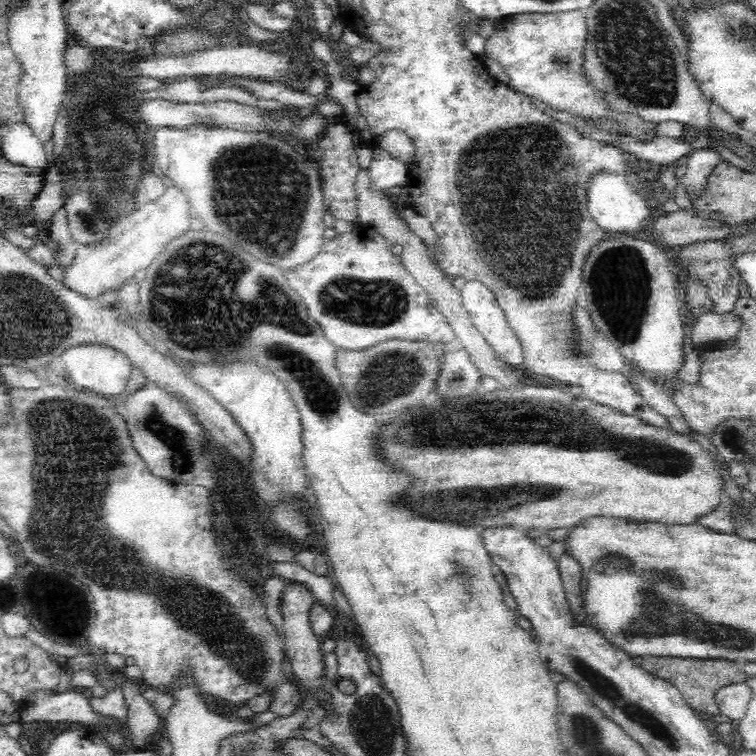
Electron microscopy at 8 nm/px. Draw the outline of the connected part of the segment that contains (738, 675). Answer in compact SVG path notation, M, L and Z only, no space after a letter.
M648 654L648 656L640 656L640 660L642 660L641 668L643 670L672 683L680 691L682 699L688 705L710 715L716 714L718 711L713 698L714 688L726 686L734 681L742 682L749 678L743 671L741 663L725 659L658 657Z

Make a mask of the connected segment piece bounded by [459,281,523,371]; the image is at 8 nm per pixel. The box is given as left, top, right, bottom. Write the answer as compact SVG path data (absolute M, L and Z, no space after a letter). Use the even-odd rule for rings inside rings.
M470 281L459 287L463 299L463 308L468 311L468 316L472 324L478 329L478 332L480 332L480 335L482 335L482 339L484 339L484 341L488 343L488 347L492 349L494 359L512 371L520 371L523 362L520 341L518 341L518 337L516 337L514 331L506 322L502 310L496 305L492 292L488 290L488 287L484 287L484 285L478 281Z

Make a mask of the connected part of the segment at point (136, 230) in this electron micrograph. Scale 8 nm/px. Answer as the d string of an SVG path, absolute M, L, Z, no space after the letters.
M166 175L162 176L162 181L167 185L167 190L158 200L139 206L132 216L112 226L100 240L78 245L73 263L64 278L64 283L72 291L92 299L97 299L105 289L118 291L124 280L132 278L140 270L146 270L172 240L190 232L194 216L190 216L190 204L184 191Z

